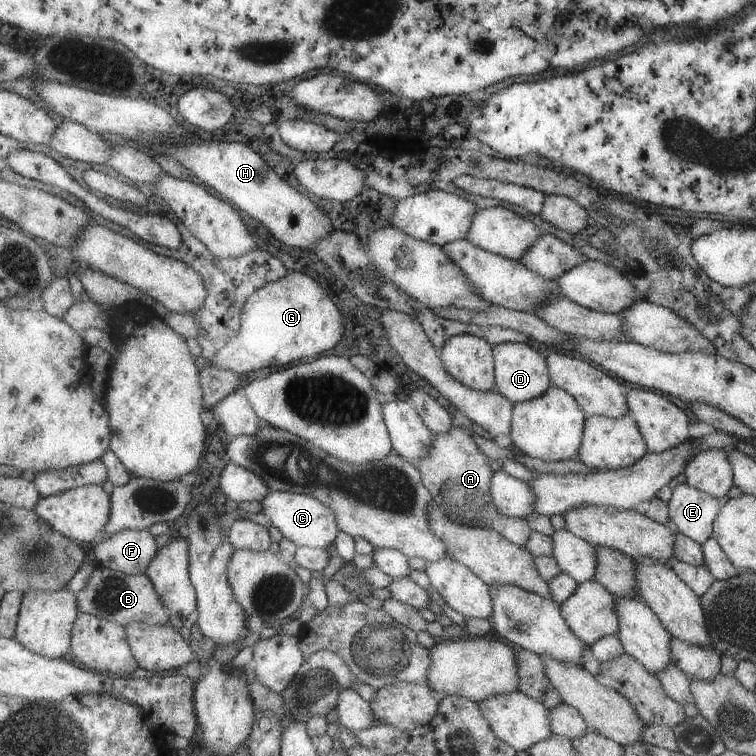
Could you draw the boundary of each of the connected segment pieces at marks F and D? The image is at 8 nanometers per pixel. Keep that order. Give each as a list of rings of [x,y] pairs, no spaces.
[[[127,529],[94,546],[103,567],[129,575],[145,573],[159,552],[159,544],[149,529]]]
[[[499,343],[494,347],[494,359],[496,362],[496,390],[513,404],[541,396],[549,388],[545,358],[539,352],[535,352],[531,346],[527,346],[527,343]]]

